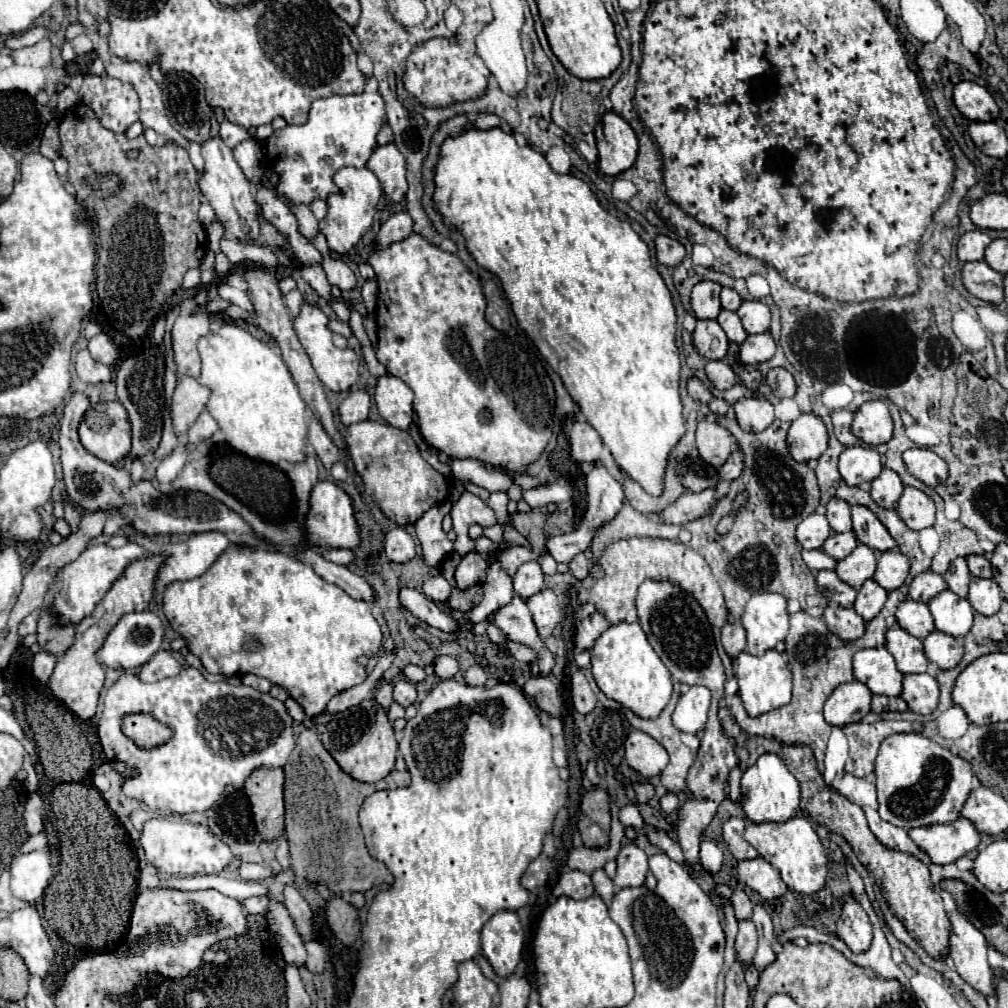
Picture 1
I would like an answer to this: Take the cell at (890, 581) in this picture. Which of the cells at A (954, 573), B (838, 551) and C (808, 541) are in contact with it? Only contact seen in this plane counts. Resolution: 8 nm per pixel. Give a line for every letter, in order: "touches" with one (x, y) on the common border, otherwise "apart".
A: apart
B: apart
C: apart

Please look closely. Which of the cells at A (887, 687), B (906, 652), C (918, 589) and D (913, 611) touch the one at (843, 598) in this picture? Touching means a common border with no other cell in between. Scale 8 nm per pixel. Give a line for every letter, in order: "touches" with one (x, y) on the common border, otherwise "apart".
A: apart
B: apart
C: apart
D: apart

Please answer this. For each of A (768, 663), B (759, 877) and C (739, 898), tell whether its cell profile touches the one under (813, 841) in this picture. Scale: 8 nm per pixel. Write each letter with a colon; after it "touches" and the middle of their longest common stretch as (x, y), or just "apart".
A: apart
B: touches (773, 867)
C: apart

